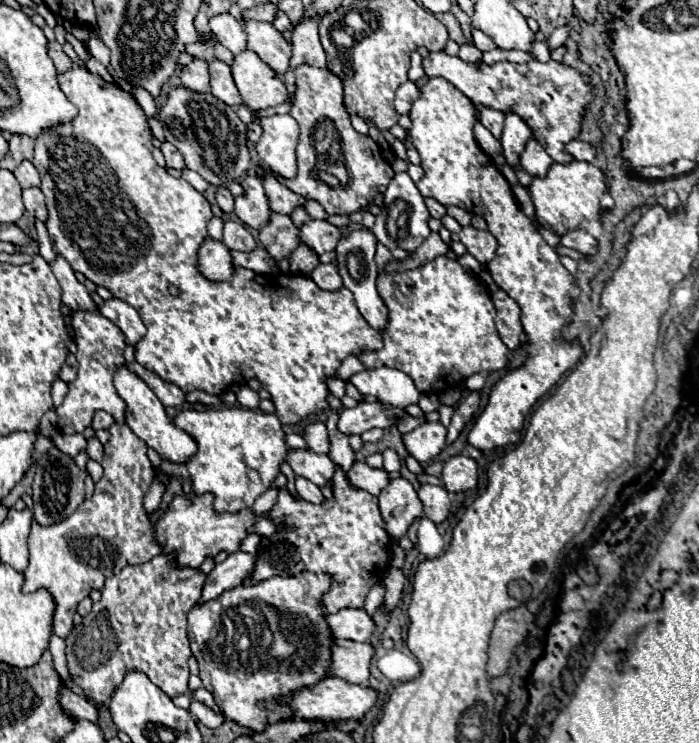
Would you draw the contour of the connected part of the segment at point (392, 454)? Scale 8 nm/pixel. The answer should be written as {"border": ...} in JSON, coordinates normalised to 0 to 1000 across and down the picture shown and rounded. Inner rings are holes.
{"border":[[[552,603],[549,606],[549,630],[555,635],[569,635],[572,627],[575,627],[575,619],[572,619],[569,608],[564,603]]]}

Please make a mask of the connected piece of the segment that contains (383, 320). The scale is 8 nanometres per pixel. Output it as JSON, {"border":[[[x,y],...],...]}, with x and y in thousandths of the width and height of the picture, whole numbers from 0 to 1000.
{"border":[[[506,310],[484,326],[481,355],[486,361],[486,371],[492,377],[492,385],[506,396],[509,412],[512,412],[515,423],[521,425],[521,431],[532,441],[549,444],[555,439],[555,415],[552,415],[552,409],[546,406],[546,401],[538,390],[538,371],[541,371],[541,361],[538,361],[538,353],[535,353],[538,328],[541,328],[541,323],[529,310]]]}

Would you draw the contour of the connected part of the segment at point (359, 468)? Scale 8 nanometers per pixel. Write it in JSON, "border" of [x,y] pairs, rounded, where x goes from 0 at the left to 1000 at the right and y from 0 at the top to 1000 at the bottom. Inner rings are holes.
{"border":[[[506,622],[498,641],[512,657],[526,662],[546,662],[558,651],[555,635],[549,630],[532,630],[524,622]]]}

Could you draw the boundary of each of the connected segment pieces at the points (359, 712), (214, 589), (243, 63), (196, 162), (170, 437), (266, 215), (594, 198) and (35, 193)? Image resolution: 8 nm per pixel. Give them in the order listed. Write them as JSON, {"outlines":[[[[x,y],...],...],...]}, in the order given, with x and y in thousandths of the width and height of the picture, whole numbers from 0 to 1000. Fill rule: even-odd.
{"outlines":[[[[469,910],[455,923],[403,937],[401,942],[412,950],[421,950],[421,966],[449,966],[449,969],[515,969],[535,948],[538,948],[541,931],[532,923],[518,921],[498,921],[495,915],[486,915],[484,910]]],[[[355,743],[329,746],[320,756],[309,759],[309,764],[298,773],[286,813],[315,802],[320,794],[346,786],[346,781],[361,773],[363,762],[366,762],[366,746],[355,746]]],[[[346,67],[332,86],[335,110],[361,148],[398,143],[412,135],[412,121],[401,102],[366,75],[361,67]]],[[[249,118],[226,151],[226,162],[237,175],[237,188],[260,205],[266,226],[283,231],[303,250],[326,250],[332,242],[343,242],[355,229],[352,167],[338,156],[338,145],[309,135],[309,129]]],[[[175,493],[166,506],[163,506],[163,520],[169,525],[169,530],[180,538],[183,544],[183,557],[180,557],[180,568],[189,576],[189,581],[203,590],[220,608],[229,611],[229,616],[246,622],[246,624],[263,624],[269,622],[278,611],[280,611],[280,592],[275,592],[275,587],[269,587],[269,581],[263,581],[260,576],[252,576],[246,571],[246,563],[237,557],[235,546],[229,544],[229,538],[223,538],[223,530],[195,506],[189,503],[180,493]]],[[[352,237],[346,242],[346,253],[349,261],[338,266],[338,291],[363,310],[372,310],[375,304],[383,301],[386,296],[386,275],[383,275],[383,264],[375,253],[375,242],[369,237]]],[[[815,218],[815,221],[790,221],[778,240],[764,240],[758,253],[758,266],[767,277],[767,291],[773,301],[793,315],[804,318],[813,310],[830,307],[833,296],[858,296],[861,277],[858,264],[870,258],[867,237],[858,226],[844,218]]],[[[37,253],[31,256],[31,266],[34,266],[34,280],[54,296],[66,299],[69,293],[69,283],[63,275],[63,261],[57,253]]]]}

